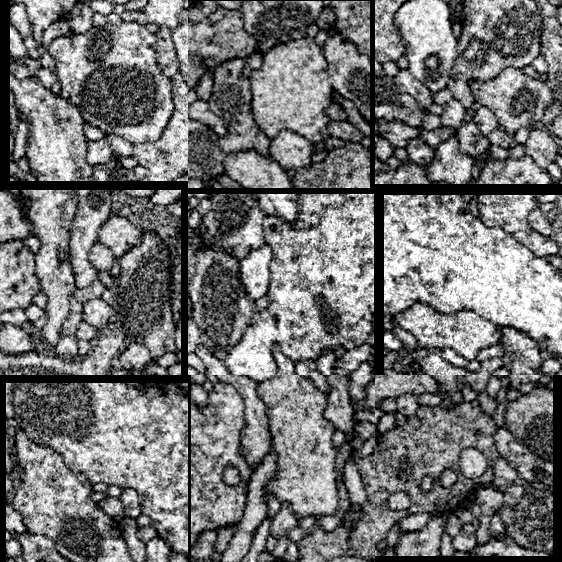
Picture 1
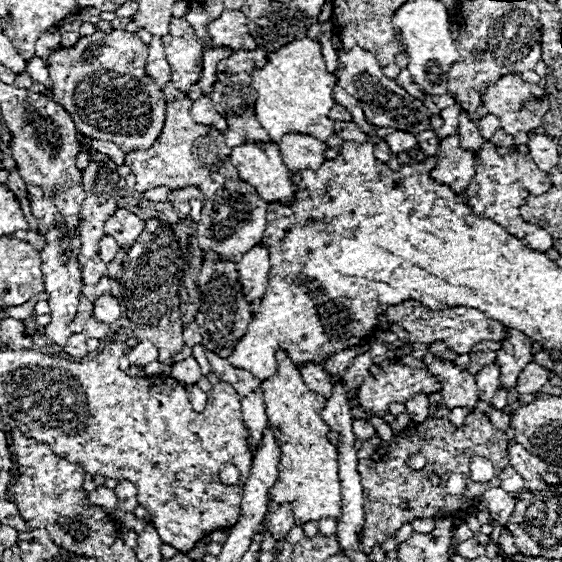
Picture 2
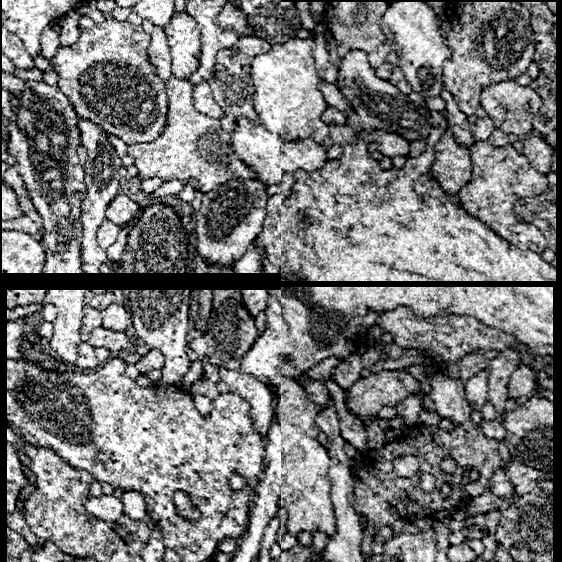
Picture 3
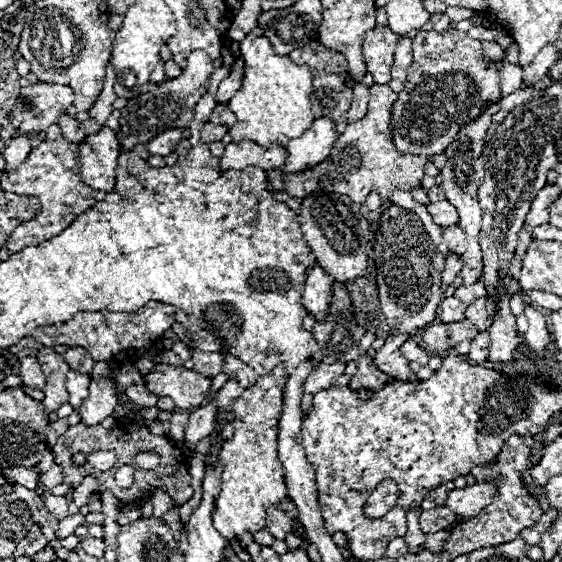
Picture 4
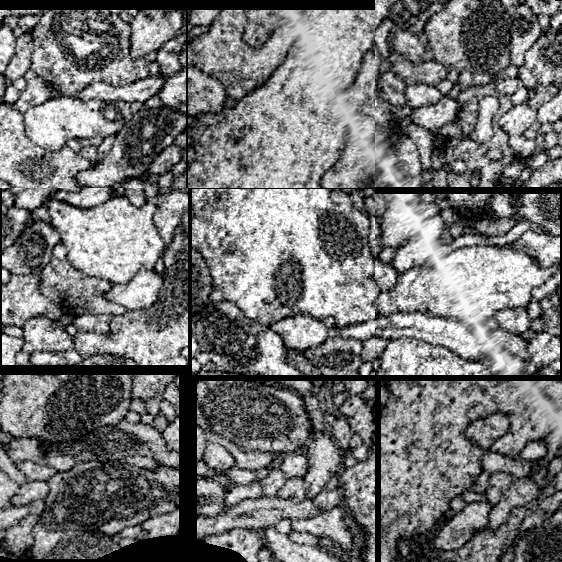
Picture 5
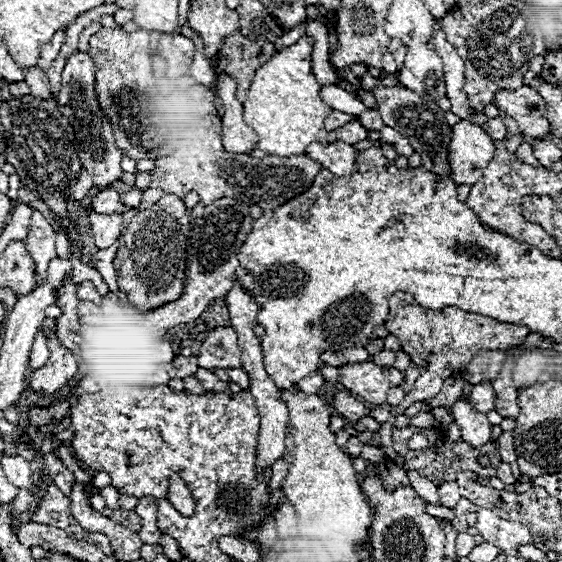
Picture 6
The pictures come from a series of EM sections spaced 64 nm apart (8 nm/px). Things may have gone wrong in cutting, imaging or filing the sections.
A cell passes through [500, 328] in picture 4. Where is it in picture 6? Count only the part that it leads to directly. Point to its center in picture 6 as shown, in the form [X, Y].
[61, 370]

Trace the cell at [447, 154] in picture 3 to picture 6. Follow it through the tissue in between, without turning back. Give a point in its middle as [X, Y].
[471, 150]

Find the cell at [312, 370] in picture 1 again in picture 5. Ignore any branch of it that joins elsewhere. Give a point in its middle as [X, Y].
[414, 253]

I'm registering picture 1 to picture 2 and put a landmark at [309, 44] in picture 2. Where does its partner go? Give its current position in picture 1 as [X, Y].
[303, 44]

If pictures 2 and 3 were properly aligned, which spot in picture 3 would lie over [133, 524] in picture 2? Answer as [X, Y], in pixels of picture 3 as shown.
[140, 533]

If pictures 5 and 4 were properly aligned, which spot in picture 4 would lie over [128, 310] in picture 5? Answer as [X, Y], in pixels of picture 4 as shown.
[340, 131]

